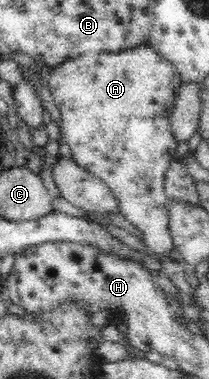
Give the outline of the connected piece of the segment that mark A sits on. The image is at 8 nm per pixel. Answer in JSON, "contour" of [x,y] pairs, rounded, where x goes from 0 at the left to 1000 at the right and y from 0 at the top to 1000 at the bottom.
{"contour":[[[708,106],[665,124],[632,124],[632,129],[584,135],[574,142],[421,140],[359,150],[354,156],[325,156],[325,161],[306,161],[306,166],[249,179],[239,206],[230,208],[230,230],[239,232],[244,251],[297,303],[292,325],[282,327],[297,348],[297,372],[330,383],[349,422],[383,441],[411,446],[421,456],[488,472],[498,485],[545,507],[545,515],[565,522],[565,536],[574,536],[574,559],[584,559],[584,567],[622,583],[641,599],[679,609],[689,625],[679,625],[675,633],[761,678],[809,675],[809,668],[833,657],[828,620],[809,602],[809,562],[799,541],[789,538],[804,530],[804,520],[789,512],[785,464],[813,427],[842,420],[837,404],[852,372],[842,372],[833,354],[823,354],[813,343],[809,303],[818,301],[842,248],[871,222],[876,214],[823,179],[823,172],[804,161],[789,161],[789,156],[770,156],[761,145],[708,121]]]}

